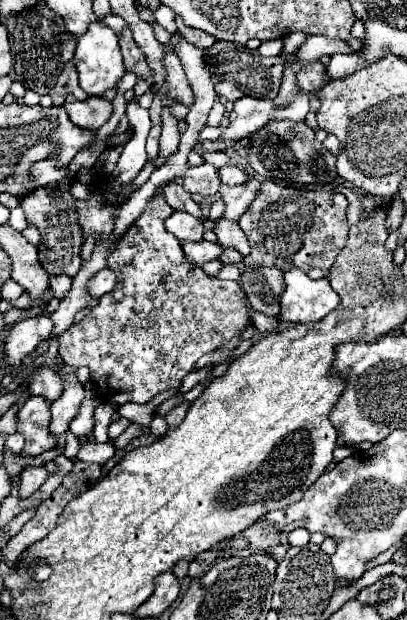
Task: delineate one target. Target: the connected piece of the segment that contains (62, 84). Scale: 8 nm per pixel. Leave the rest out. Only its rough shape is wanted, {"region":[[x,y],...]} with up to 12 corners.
{"region":[[65,64],[49,92],[55,106],[63,106],[67,94],[85,100],[77,82],[75,64]]}

